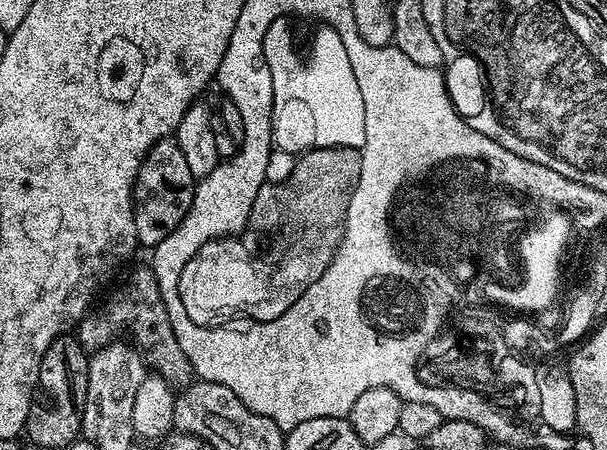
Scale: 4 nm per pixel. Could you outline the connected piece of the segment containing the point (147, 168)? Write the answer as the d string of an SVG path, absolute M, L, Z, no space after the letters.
M173 137L155 141L141 162L137 180L133 182L133 220L135 237L142 248L152 249L163 241L183 221L191 209L195 178L186 158Z

